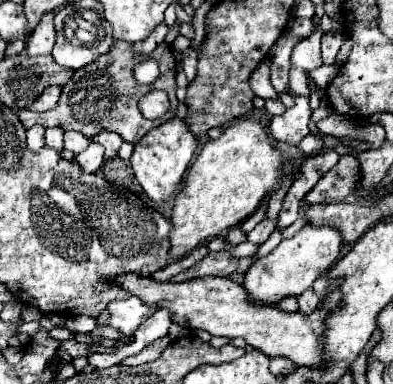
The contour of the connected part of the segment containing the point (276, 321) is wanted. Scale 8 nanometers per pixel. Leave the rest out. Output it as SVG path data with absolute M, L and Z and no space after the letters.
M120 274L110 278L110 284L128 290L132 296L140 298L148 306L168 308L172 314L172 322L184 328L206 330L212 336L244 338L246 344L254 346L256 350L260 350L270 358L286 356L296 366L310 366L310 368L324 366L318 338L322 336L324 330L324 316L330 310L336 310L342 298L340 290L334 288L326 298L324 308L314 310L310 316L304 316L300 312L288 314L274 306L256 306L248 300L248 294L240 284L232 282L230 278L218 278L218 276L202 276L186 282L156 282L152 278L138 274Z

